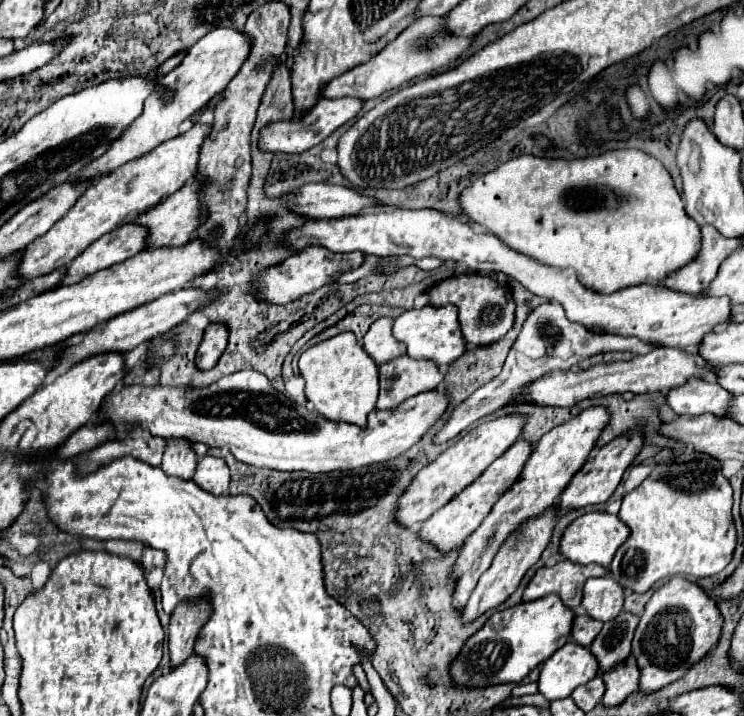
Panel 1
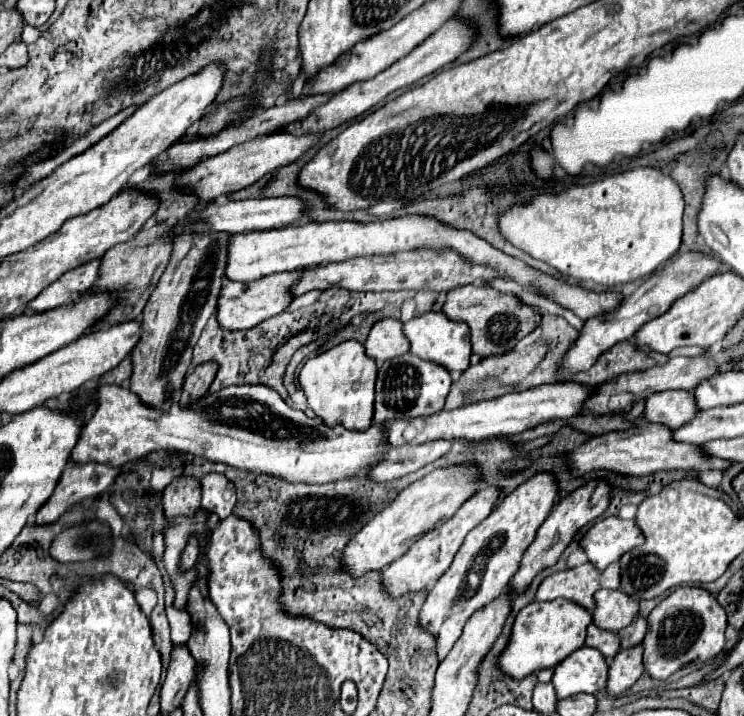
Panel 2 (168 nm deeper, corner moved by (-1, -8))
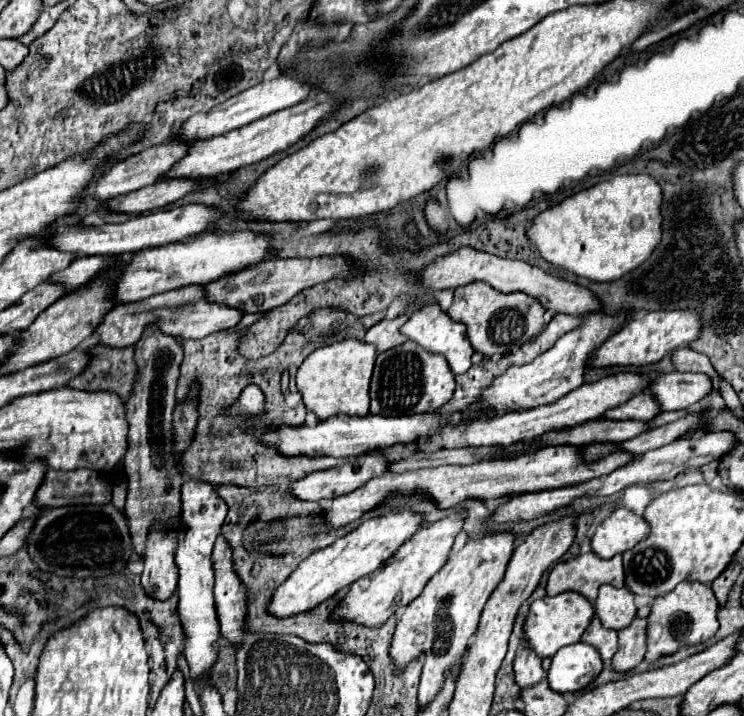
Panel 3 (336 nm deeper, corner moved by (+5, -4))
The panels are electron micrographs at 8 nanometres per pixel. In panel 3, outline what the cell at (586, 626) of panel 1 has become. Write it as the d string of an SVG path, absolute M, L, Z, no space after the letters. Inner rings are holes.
M595 616L591 626L587 628L587 632L581 638L583 642L595 646L603 658L603 662L611 662L613 654L617 652L617 632L615 630L607 630L601 626L601 620Z

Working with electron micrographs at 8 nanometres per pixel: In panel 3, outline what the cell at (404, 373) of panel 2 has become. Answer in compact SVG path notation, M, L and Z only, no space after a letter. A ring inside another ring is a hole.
M407 340L405 344L377 356L371 378L371 414L409 416L435 412L451 400L453 390L455 378L445 356L429 352L413 340Z

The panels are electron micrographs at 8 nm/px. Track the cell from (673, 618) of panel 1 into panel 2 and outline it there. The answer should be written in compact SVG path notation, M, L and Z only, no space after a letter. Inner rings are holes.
M681 586L653 608L647 618L649 626L643 640L645 672L653 680L667 680L689 664L713 660L725 646L727 614L713 594L699 586Z

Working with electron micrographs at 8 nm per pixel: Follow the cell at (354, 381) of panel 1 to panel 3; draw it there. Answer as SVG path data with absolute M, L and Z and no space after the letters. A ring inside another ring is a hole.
M347 338L343 342L333 342L323 348L317 348L305 358L297 372L297 388L303 394L305 408L315 412L319 420L329 416L347 414L347 416L367 416L369 414L369 380L373 374L373 364L377 358L377 348Z

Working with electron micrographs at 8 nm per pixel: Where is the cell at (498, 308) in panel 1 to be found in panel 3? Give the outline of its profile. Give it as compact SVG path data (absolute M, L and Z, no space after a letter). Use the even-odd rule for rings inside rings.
M473 282L467 286L455 288L455 300L453 300L453 306L447 310L447 314L453 320L463 322L467 326L467 336L475 352L481 352L483 356L491 358L493 354L503 356L513 348L519 348L525 342L533 340L543 328L545 308L539 304L539 300L523 292L503 294L483 282Z

